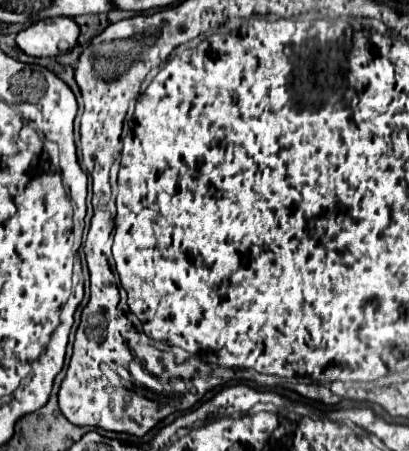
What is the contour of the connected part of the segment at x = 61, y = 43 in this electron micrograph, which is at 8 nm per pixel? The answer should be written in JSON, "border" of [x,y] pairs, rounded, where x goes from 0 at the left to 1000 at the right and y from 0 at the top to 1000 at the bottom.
{"border":[[[112,40],[39,75],[39,102],[68,124],[142,124],[166,115],[191,84],[191,58],[171,40]]]}

